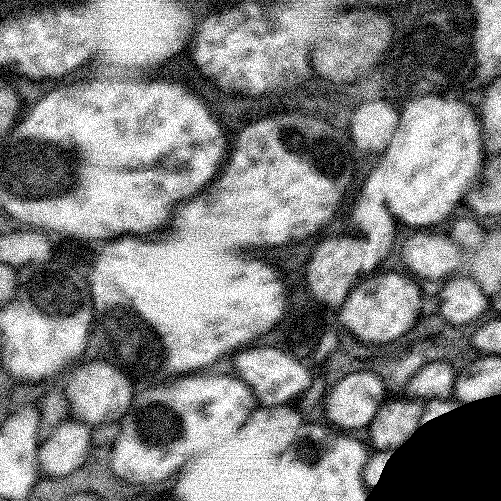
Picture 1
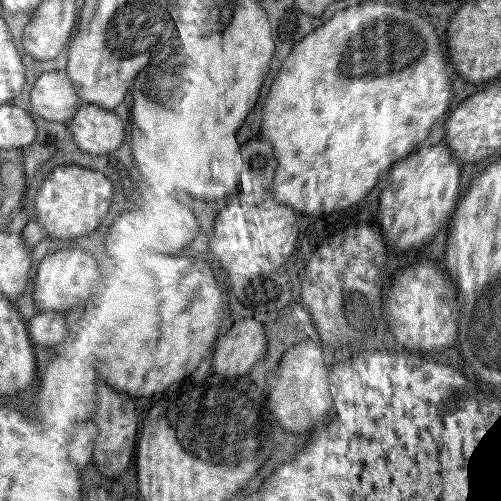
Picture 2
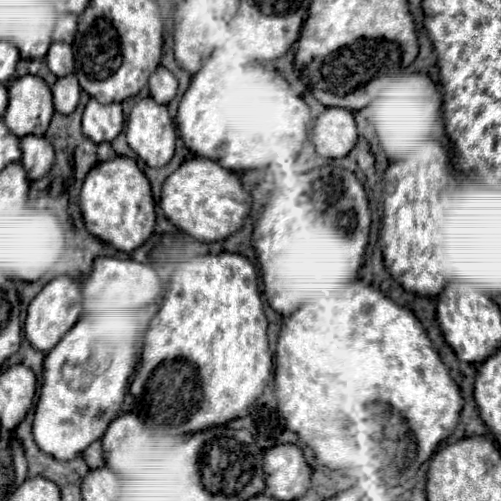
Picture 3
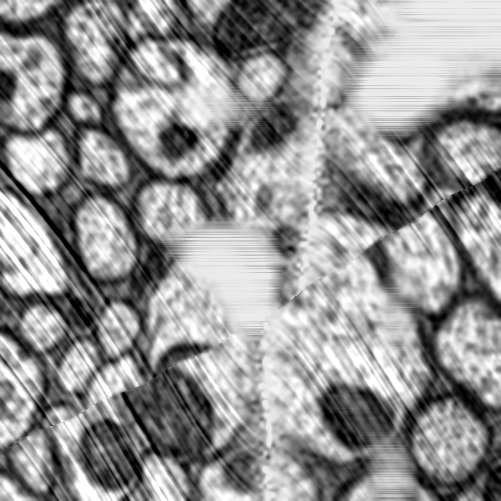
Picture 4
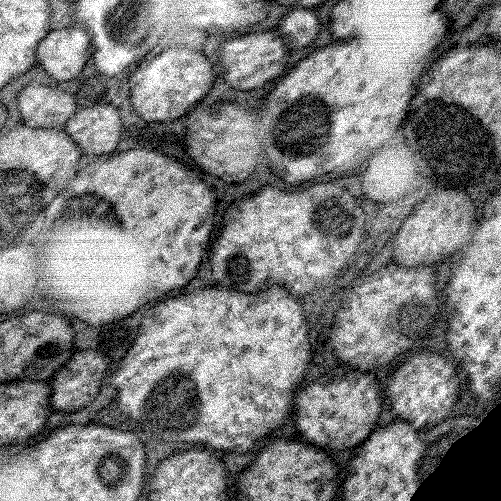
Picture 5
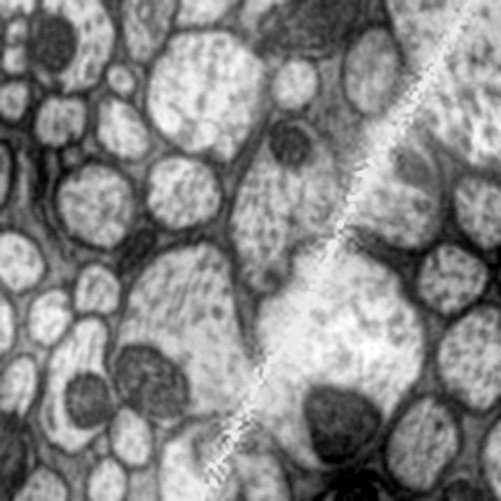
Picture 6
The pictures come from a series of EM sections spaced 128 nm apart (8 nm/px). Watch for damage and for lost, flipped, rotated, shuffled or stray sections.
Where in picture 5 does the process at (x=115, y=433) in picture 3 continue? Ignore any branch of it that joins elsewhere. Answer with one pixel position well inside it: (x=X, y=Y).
(x=8, y=283)

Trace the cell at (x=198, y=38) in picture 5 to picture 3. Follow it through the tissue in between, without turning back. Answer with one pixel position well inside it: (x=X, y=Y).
(x=104, y=152)

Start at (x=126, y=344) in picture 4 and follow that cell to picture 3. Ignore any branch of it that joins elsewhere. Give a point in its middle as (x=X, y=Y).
(x=118, y=284)

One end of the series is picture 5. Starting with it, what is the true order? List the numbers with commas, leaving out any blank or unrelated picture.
5, 4, 2, 6, 1, 3

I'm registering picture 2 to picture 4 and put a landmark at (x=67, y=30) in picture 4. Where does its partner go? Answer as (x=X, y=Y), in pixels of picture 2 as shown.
(x=39, y=400)

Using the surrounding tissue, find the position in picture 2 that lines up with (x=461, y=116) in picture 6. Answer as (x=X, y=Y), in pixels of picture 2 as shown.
(x=391, y=389)

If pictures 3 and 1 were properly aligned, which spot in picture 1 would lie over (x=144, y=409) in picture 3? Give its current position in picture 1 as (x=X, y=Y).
(x=130, y=363)

